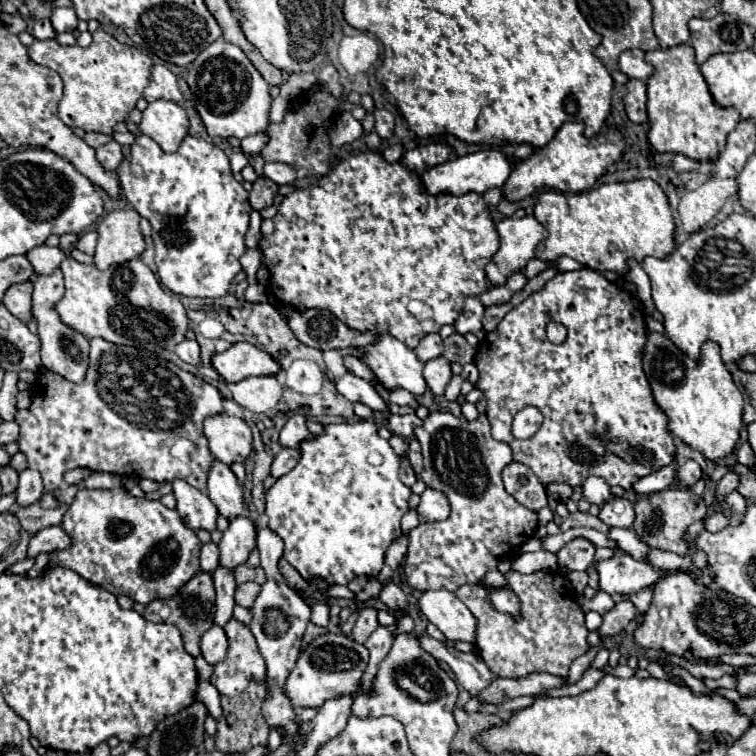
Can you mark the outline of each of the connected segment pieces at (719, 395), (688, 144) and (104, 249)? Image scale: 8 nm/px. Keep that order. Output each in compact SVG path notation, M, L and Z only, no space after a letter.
M651 332L647 336L643 370L653 388L655 402L669 418L669 430L675 438L713 462L731 456L743 428L743 396L733 384L715 342L705 342L701 348L701 360L695 362L687 358L665 334Z
M681 44L667 50L653 50L645 54L645 60L655 68L655 74L647 80L647 116L649 116L649 142L657 152L671 152L671 154L683 154L697 162L709 162L715 160L721 154L721 148L727 144L729 132L737 126L741 120L739 112L735 108L721 108L713 102L707 82L699 72L699 66L695 64L695 52L691 46Z
M123 208L123 210L113 210L109 212L97 226L97 248L95 248L95 266L99 270L107 270L111 264L123 264L129 262L137 256L143 254L145 250L145 240L139 228L139 220L141 216L133 210L133 208Z

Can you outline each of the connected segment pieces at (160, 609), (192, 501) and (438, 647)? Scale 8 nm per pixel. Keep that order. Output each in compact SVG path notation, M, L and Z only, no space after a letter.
M197 572L175 598L165 598L165 600L153 600L151 604L145 606L143 616L151 622L169 622L177 626L183 634L185 640L185 650L193 656L201 656L199 652L199 640L201 636L213 626L213 616L215 616L215 588L213 588L213 578L207 572Z
M180 479L173 482L173 492L177 498L177 512L191 530L215 530L215 520L219 512L217 506L203 492Z
M429 634L417 636L421 648L425 652L429 652L433 658L443 660L451 666L453 674L457 676L457 682L471 694L475 696L477 692L481 692L483 688L487 688L493 680L495 674L489 672L489 668L485 666L485 662L477 656L477 654L465 654L465 652L457 652L455 648L437 642L435 638L431 638Z

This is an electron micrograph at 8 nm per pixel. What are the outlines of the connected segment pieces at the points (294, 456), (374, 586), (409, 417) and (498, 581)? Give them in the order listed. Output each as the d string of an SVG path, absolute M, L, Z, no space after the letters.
M283 448L283 450L273 458L271 476L273 476L273 478L285 476L287 472L293 470L293 466L295 466L297 460L299 460L299 450L295 450L295 448Z
M370 578L366 587L356 594L355 598L353 599L355 603L357 602L364 602L371 597L378 596L383 584L379 582L376 578Z
M409 412L405 416L389 416L389 430L395 434L395 436L401 436L401 438L413 438L413 428L421 424L421 420L417 418L415 412Z
M489 570L489 572L483 576L481 584L483 584L483 586L501 586L501 584L505 584L505 576L503 576L501 572L497 572L497 570Z

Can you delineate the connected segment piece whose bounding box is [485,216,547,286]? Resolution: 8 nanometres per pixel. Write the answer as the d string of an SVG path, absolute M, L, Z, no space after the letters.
M531 216L505 218L497 224L497 232L501 246L485 268L491 286L501 286L513 272L523 270L535 258L535 246L547 238L543 226Z

